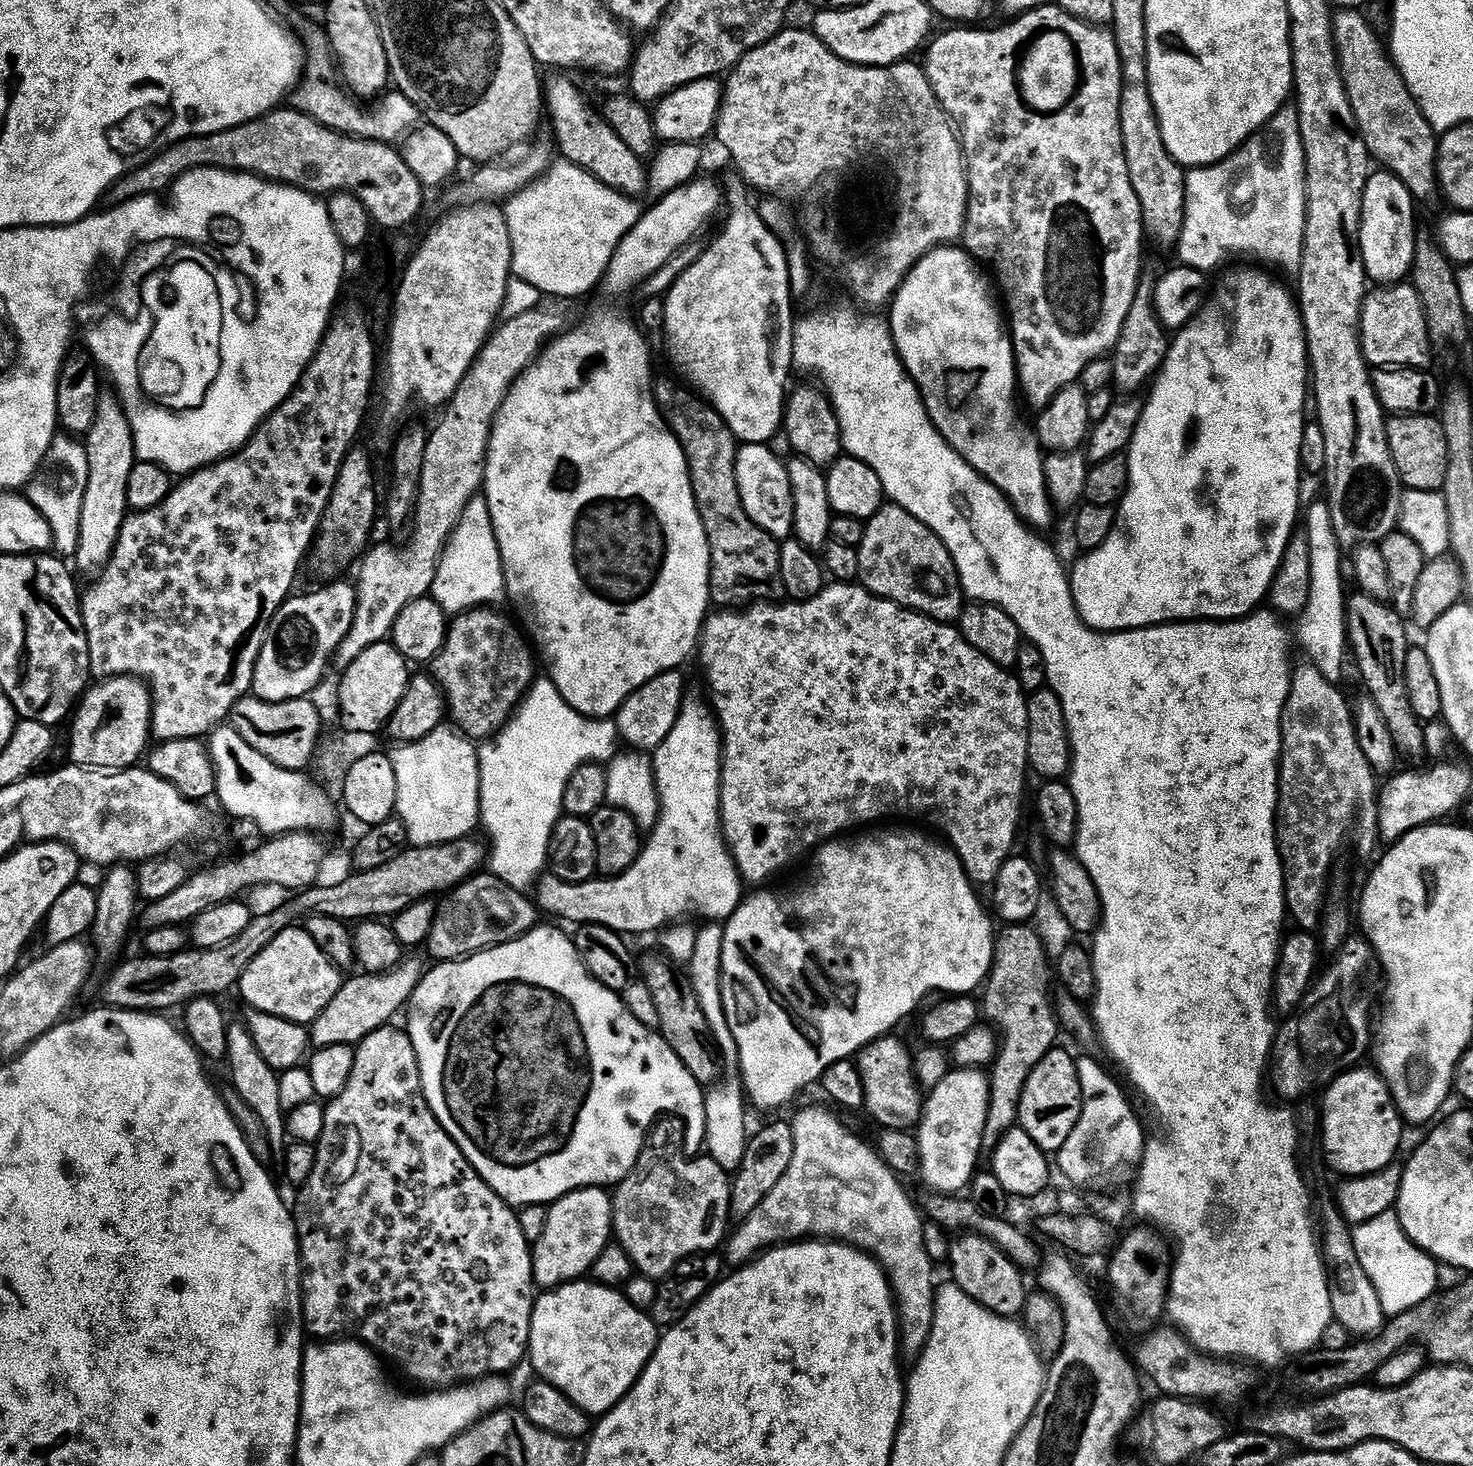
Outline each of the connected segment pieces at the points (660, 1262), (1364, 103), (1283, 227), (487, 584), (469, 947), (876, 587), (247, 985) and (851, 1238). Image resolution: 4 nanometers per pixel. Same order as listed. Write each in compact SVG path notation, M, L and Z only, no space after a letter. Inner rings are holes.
M707 1154L690 1158L688 1174L684 1174L684 1180L666 1178L660 1170L656 1170L656 1166L648 1166L646 1170L646 1166L637 1164L636 1169L625 1180L620 1181L612 1196L615 1243L624 1248L626 1254L630 1254L639 1275L653 1278L671 1277L675 1273L672 1271L683 1260L688 1260L699 1252L712 1252L720 1243L720 1247L725 1243L730 1224L732 1183L729 1173L724 1172L722 1166L718 1166L718 1162L714 1162Z
M1340 10L1334 16L1336 33L1336 55L1340 57L1340 73L1344 75L1346 94L1350 98L1350 106L1354 110L1356 130L1366 142L1368 155L1381 169L1393 172L1410 190L1410 194L1420 202L1432 200L1438 196L1436 178L1436 157L1438 155L1438 133L1430 126L1430 122L1422 114L1416 99L1410 94L1402 74L1396 69L1391 55L1386 51L1386 44L1376 37L1368 20L1356 10Z
M1281 109L1276 120L1278 132L1266 137L1256 135L1240 151L1219 164L1189 171L1184 178L1184 222L1180 225L1179 263L1205 274L1215 268L1250 256L1264 264L1273 264L1284 272L1299 273L1305 248L1308 191L1306 190L1305 146L1295 109Z
M477 498L468 504L464 519L455 525L450 537L450 548L451 544L452 552L445 551L436 566L431 599L438 601L449 614L467 612L484 605L499 605L499 600L503 601L506 596L504 567L487 500Z
M476 874L457 885L447 897L449 900L437 907L426 945L426 951L433 956L433 961L463 960L465 956L495 948L507 940L517 940L537 927L537 905L532 900L528 901L525 893L515 892L494 875L482 875Z
M888 502L863 525L864 537L858 543L859 583L868 591L911 608L931 620L956 622L966 607L964 587L956 573L954 558L943 542L914 514Z
M293 926L282 930L248 966L240 978L238 993L253 1012L265 1012L295 1024L311 1025L338 994L342 972L325 949L305 931Z
M808 1108L797 1114L796 1120L791 1121L791 1126L796 1143L793 1162L769 1196L744 1219L736 1233L731 1233L726 1244L729 1262L732 1266L743 1266L757 1259L758 1254L767 1249L789 1242L803 1242L809 1238L851 1244L854 1248L860 1248L873 1256L888 1275L888 1283L892 1285L896 1297L903 1351L905 1348L912 1358L919 1357L928 1344L934 1326L938 1287L938 1279L932 1273L932 1256L928 1253L927 1242L924 1241L926 1220L921 1209L920 1212L916 1209L915 1202L900 1185L901 1177L888 1168L877 1149L872 1146L867 1148L838 1117L831 1116L820 1108Z

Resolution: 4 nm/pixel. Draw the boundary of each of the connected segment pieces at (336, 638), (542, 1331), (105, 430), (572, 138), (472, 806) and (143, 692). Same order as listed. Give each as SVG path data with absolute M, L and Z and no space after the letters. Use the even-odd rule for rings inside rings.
M336 582L325 583L325 588L305 596L289 595L281 608L271 613L266 624L268 637L262 640L252 668L251 695L266 702L302 700L313 695L328 668L328 660L330 664L350 634L356 613L355 583L332 583Z
M581 1278L537 1295L532 1311L527 1359L532 1360L532 1368L539 1379L562 1390L583 1412L599 1418L616 1407L620 1399L636 1385L636 1379L652 1361L657 1343L658 1327L649 1313L638 1311L625 1298L623 1291Z
M104 394L99 397L95 422L85 437L84 447L88 456L90 478L82 506L79 546L74 564L77 564L75 567L78 570L80 568L84 572L98 574L108 564L116 548L118 534L129 509L130 472L138 462L132 428L118 396Z
M560 74L557 80L547 81L546 112L552 115L552 128L556 131L556 142L565 161L577 164L598 182L602 182L623 196L640 198L650 188L650 172L645 161L634 154L622 138L615 133L599 111L596 112L584 101L584 96Z
M441 726L418 742L401 743L393 748L396 749L391 749L390 755L398 778L395 815L408 831L409 845L414 848L438 847L471 837L480 824L480 757L477 745L459 731Z
M113 676L96 683L85 691L70 720L72 741L68 752L72 755L71 763L81 768L105 770L139 765L149 751L148 740L152 736L153 702L148 685L134 676Z

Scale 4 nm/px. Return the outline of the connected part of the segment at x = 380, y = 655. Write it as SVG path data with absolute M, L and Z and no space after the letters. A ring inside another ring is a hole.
M385 642L370 646L354 662L343 669L344 677L340 680L340 708L348 717L343 727L347 731L362 731L379 733L392 717L394 697L403 697L408 689L410 679L409 661L404 659L401 652L397 652L391 643ZM392 667L396 667L396 688L392 685Z

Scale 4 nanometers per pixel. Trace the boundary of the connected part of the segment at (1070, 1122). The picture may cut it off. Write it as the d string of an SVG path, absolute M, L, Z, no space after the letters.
M1063 1046L1053 1048L1046 1054L1046 1058L1042 1058L1042 1062L1038 1062L1038 1066L1034 1066L1034 1070L1030 1074L1030 1078L1026 1078L1026 1086L1022 1090L1019 1127L1024 1128L1026 1134L1030 1134L1030 1138L1034 1138L1034 1142L1038 1142L1041 1150L1049 1154L1059 1153L1066 1138L1070 1138L1070 1132L1074 1130L1074 1126L1078 1126L1078 1118L1082 1114L1084 1095L1078 1078L1076 1062L1077 1057L1071 1056Z

